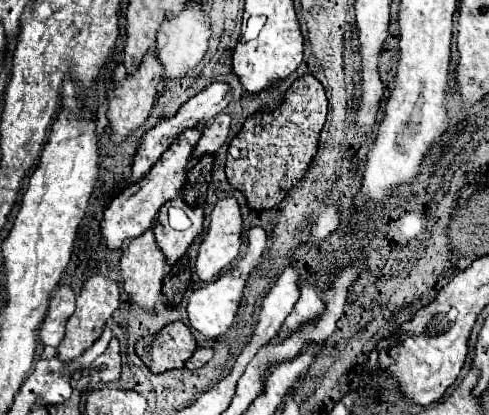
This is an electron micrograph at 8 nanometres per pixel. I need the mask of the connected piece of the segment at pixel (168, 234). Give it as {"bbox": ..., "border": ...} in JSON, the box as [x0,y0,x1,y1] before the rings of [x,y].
{"bbox":[154,205,204,265],"border":[[[164,205],[158,213],[158,219],[154,225],[154,235],[156,235],[156,243],[158,243],[160,251],[164,253],[166,261],[170,265],[174,265],[186,253],[186,249],[190,247],[194,237],[200,235],[200,231],[202,231],[202,221],[204,221],[202,209],[200,207],[190,209],[188,217],[190,217],[192,225],[186,231],[176,231],[168,225],[168,207]]]}

